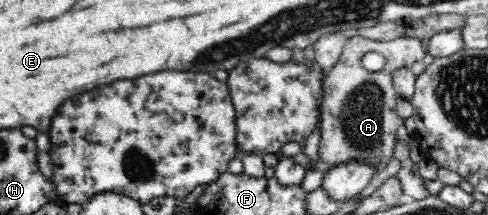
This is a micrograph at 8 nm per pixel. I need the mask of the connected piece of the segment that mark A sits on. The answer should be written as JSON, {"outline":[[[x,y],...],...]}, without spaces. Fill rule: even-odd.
{"outline":[[[356,35],[347,40],[337,64],[323,76],[318,157],[327,163],[328,168],[359,161],[373,165],[378,171],[394,158],[394,148],[398,141],[397,130],[402,119],[395,110],[398,92],[393,86],[391,72],[401,66],[411,67],[415,60],[423,60],[421,39],[416,37],[374,41]],[[366,52],[383,54],[385,64],[382,70],[370,72],[363,68],[361,57]]]}

